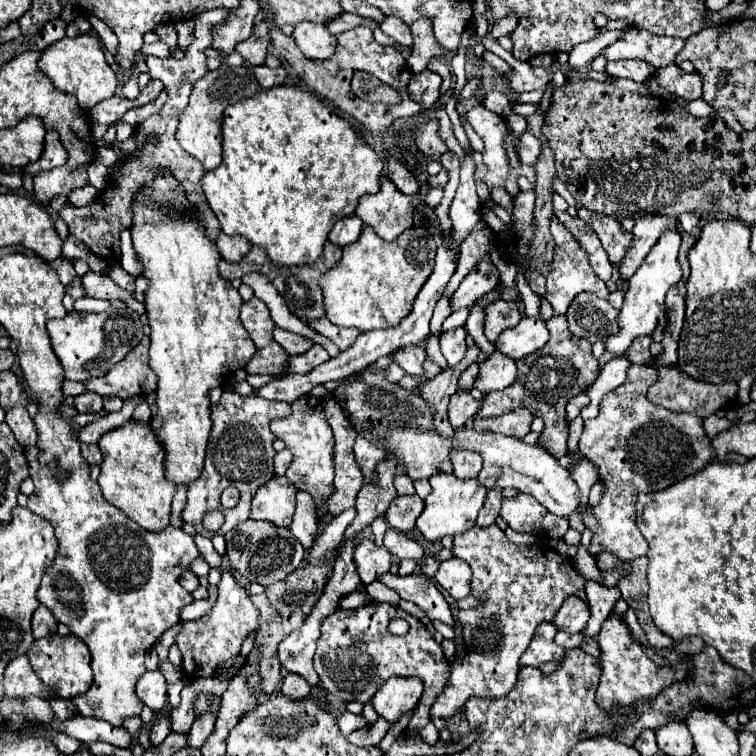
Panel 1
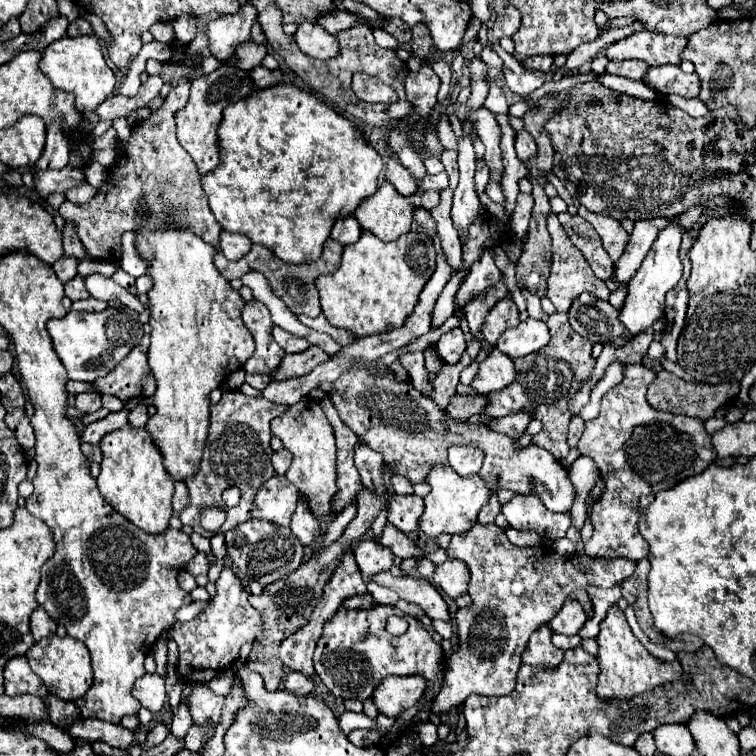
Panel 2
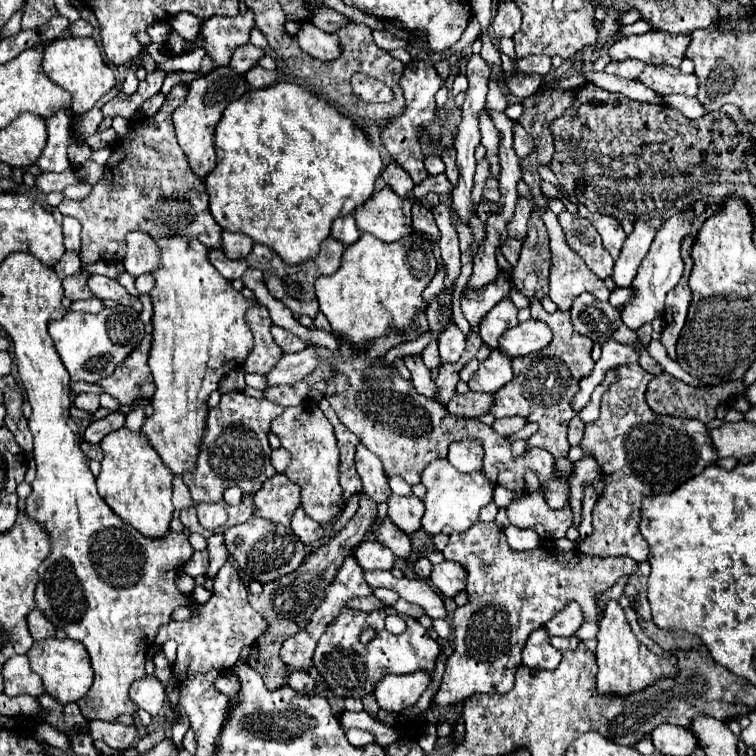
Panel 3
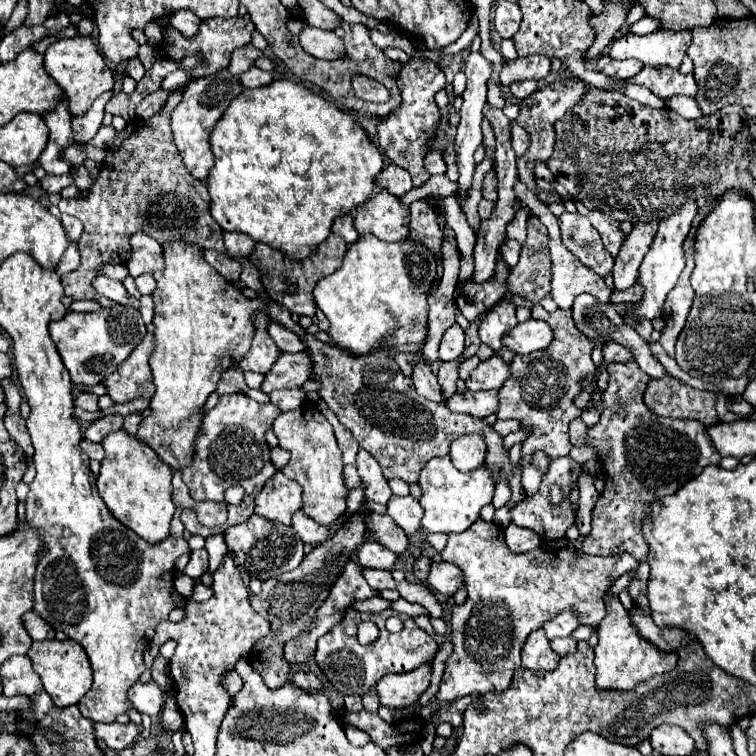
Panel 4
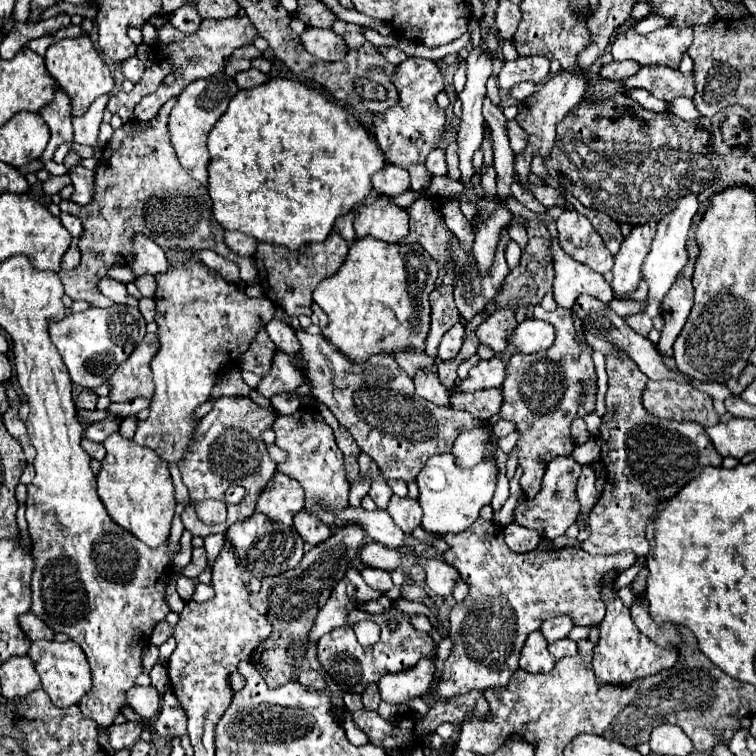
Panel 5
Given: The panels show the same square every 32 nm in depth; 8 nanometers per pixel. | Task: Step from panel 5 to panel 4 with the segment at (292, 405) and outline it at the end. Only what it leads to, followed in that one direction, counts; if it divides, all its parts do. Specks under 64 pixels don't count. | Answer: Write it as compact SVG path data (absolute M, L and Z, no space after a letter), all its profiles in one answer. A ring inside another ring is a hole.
M296 386L296 388L280 388L280 390L270 392L268 398L270 398L272 404L276 404L278 408L282 408L286 412L286 410L298 408L306 400L306 392L304 392L302 386Z

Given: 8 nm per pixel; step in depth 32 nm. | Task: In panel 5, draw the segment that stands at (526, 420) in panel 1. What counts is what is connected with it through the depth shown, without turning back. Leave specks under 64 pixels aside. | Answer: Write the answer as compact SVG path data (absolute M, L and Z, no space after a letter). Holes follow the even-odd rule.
M498 420L494 426L492 426L492 432L498 436L498 438L504 438L508 436L510 432L516 430L516 424L514 422L508 422L508 420Z

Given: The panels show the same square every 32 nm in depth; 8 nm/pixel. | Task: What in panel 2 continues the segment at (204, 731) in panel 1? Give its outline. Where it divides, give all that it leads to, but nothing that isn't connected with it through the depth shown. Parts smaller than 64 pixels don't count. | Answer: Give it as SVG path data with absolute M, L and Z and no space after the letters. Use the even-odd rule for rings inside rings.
M192 726L190 730L188 730L188 734L186 734L186 746L188 746L188 750L200 750L202 748L202 744L204 744L204 726Z

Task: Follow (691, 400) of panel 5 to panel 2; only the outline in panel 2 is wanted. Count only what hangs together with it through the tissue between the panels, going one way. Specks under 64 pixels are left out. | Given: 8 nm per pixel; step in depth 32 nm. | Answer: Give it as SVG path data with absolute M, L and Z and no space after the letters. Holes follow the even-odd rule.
M660 370L656 380L648 386L648 402L658 408L658 410L668 410L674 414L688 414L688 416L696 416L700 420L706 420L710 416L716 414L718 408L722 408L724 404L728 406L730 400L734 400L738 394L738 384L702 384L702 382L686 382L680 376L668 372L668 370Z

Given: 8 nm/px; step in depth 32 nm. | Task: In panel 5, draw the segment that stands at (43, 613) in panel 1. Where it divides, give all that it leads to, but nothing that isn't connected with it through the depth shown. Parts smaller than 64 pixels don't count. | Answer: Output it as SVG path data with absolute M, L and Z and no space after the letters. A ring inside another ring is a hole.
M26 612L24 616L20 616L20 628L24 628L24 632L30 636L30 640L52 640L54 632L32 612Z

